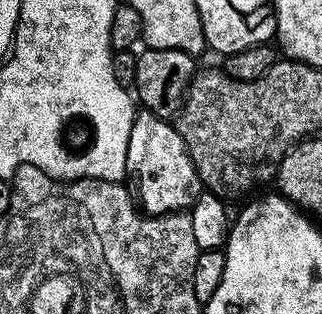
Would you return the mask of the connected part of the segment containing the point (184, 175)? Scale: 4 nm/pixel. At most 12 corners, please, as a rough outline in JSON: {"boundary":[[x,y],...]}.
{"boundary":[[138,110],[127,186],[146,215],[192,207],[203,184],[176,126]]}

